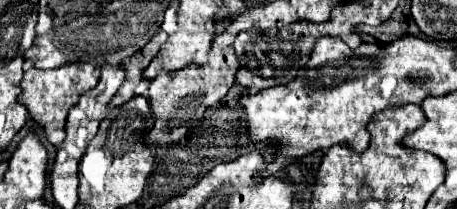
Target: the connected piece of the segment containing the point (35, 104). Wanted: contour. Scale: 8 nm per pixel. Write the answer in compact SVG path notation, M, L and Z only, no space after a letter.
M63 65L59 69L29 69L23 75L21 81L21 95L19 101L29 109L29 115L33 121L37 121L41 127L45 127L47 131L47 139L59 147L61 141L65 139L65 119L67 119L67 111L71 105L75 105L75 101L79 99L79 95L91 91L95 87L95 67L93 65Z

